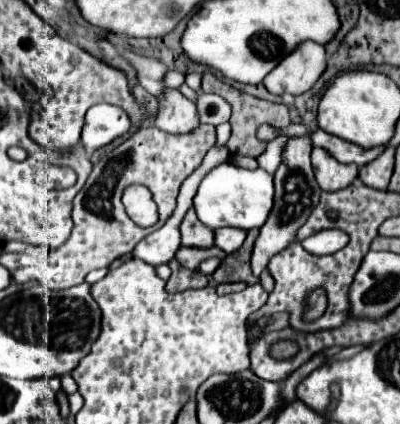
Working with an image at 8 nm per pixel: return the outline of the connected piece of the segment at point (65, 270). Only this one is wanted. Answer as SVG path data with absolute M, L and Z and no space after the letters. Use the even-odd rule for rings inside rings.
M201 124L191 134L173 136L155 126L137 130L121 146L101 158L85 186L73 200L73 232L63 246L49 252L49 272L43 278L43 286L49 290L63 290L77 286L91 270L109 266L115 258L121 258L151 232L159 230L175 210L175 200L181 182L193 174L203 162L207 150L215 144L215 128ZM129 184L143 184L151 190L153 200L159 200L159 222L151 228L139 228L125 212L121 194Z

